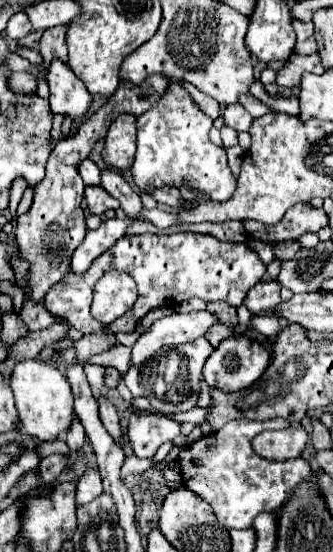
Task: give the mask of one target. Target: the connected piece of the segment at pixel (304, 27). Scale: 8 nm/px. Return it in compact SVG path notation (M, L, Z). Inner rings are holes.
M299 19L293 21L295 33L297 33L297 45L293 53L299 55L311 55L317 51L317 43L315 43L315 35L313 35L313 23L303 23Z

